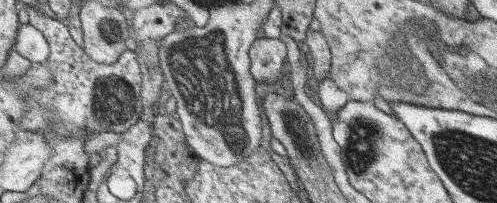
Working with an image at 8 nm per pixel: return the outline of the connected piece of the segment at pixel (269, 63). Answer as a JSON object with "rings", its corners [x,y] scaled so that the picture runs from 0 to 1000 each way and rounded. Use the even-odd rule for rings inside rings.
{"rings":[[[517,187],[501,232],[505,365],[517,409],[571,399],[573,340],[579,335],[577,227],[557,187]]]}

